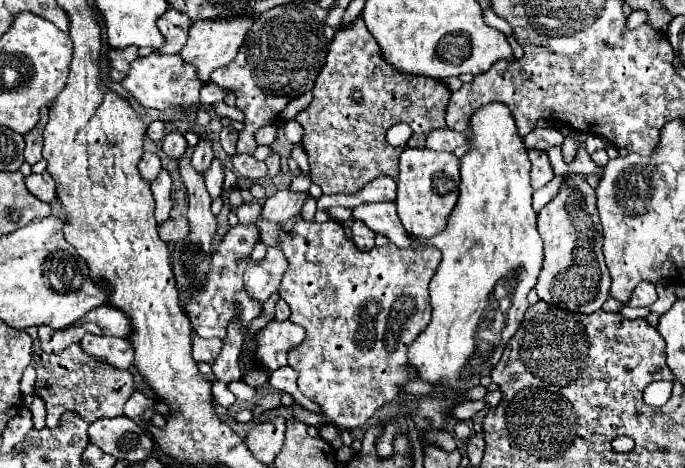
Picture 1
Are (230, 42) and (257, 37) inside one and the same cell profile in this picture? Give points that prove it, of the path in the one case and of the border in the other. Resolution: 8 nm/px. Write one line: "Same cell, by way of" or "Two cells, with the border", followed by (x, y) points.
Two cells, with the border (219, 68), (230, 64), (234, 60), (240, 46), (243, 44), (244, 38), (247, 36), (248, 30), (250, 30), (254, 23), (254, 18)

